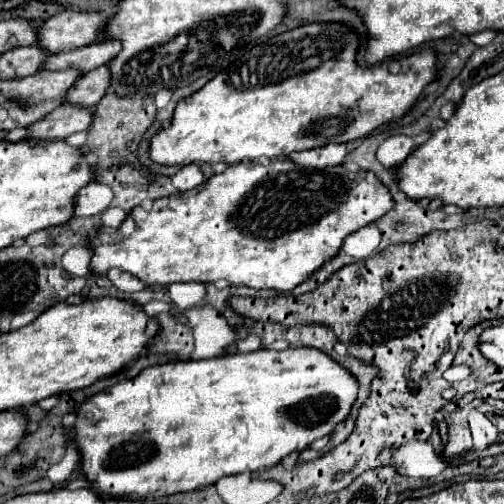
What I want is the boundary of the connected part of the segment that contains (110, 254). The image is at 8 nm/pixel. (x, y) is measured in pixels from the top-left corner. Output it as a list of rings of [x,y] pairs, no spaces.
[[[289,159],[267,163],[243,161],[229,165],[223,173],[209,177],[191,191],[155,199],[151,209],[137,205],[117,229],[109,229],[105,225],[99,227],[91,241],[97,239],[101,243],[93,245],[89,271],[95,275],[105,275],[109,269],[127,271],[147,287],[167,287],[175,281],[215,283],[223,279],[235,287],[245,285],[253,289],[291,291],[325,261],[335,257],[349,233],[373,223],[387,213],[391,205],[395,203],[387,189],[375,181],[373,173],[363,173],[363,169],[347,171],[341,165],[311,169]]]

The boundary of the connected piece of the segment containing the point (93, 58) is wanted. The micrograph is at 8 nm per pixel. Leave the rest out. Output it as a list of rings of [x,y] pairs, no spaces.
[[[105,41],[105,43],[93,43],[85,45],[81,49],[75,49],[71,53],[59,53],[47,57],[41,69],[47,71],[59,71],[59,69],[77,69],[81,73],[87,73],[91,69],[97,69],[101,65],[107,65],[107,61],[119,53],[121,43],[115,41]]]

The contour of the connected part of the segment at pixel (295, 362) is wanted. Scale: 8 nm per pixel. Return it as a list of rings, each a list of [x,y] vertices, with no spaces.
[[[259,349],[201,361],[163,363],[147,367],[137,377],[99,391],[77,405],[73,443],[81,455],[81,471],[95,493],[153,499],[195,491],[227,475],[273,467],[285,455],[307,449],[313,439],[333,433],[349,415],[355,399],[355,377],[317,349]]]

